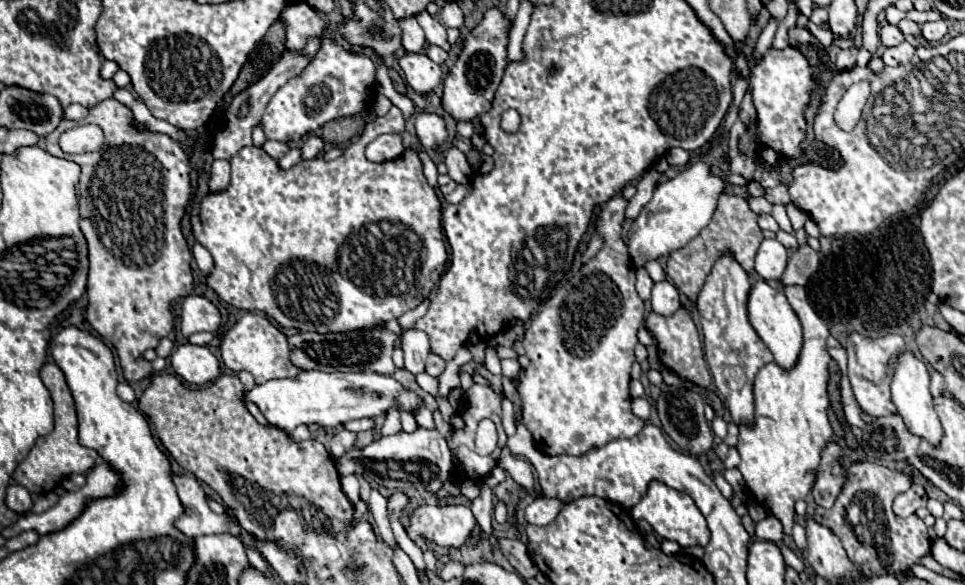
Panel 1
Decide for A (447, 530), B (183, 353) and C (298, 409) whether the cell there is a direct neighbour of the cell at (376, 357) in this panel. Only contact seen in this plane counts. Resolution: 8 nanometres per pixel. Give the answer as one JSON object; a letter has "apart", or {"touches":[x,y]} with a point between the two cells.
{"A":"apart","B":"apart","C":{"touches":[348,371]}}

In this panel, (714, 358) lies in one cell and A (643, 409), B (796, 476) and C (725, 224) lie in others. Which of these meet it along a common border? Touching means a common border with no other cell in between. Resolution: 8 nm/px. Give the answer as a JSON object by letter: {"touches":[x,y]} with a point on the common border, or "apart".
{"A":"apart","B":{"touches":[753,395]},"C":{"touches":[716,264]}}

